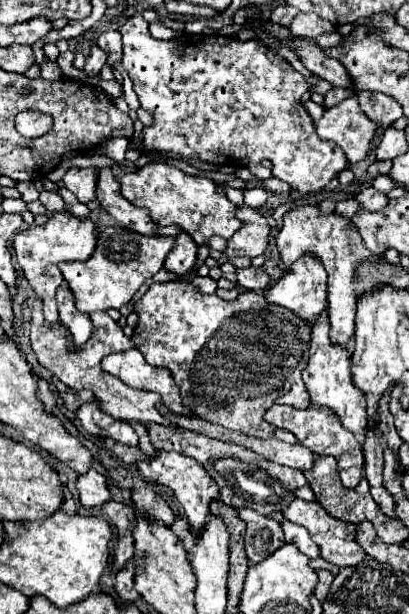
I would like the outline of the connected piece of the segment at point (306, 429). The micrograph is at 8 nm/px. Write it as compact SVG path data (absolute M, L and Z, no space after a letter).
M273 405L265 413L265 421L269 421L275 427L283 427L283 429L291 431L299 439L299 443L309 447L313 453L317 453L317 455L333 455L339 461L339 475L341 475L341 483L345 487L355 489L359 485L359 481L363 479L361 443L353 437L353 433L349 433L341 425L341 421L337 421L337 417L333 417L333 413L329 413L329 409L317 409L317 407L293 409L291 405Z

